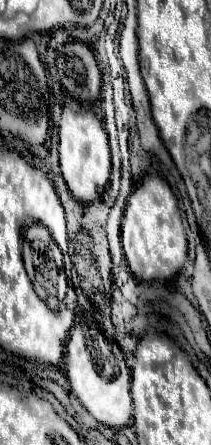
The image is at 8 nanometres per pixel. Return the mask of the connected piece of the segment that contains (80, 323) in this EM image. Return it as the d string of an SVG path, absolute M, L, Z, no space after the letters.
M77 313L75 325L67 337L65 375L75 397L99 423L119 429L131 421L133 417L133 401L129 391L131 369L127 367L119 345L111 341L105 333L99 333L99 327L83 313Z

